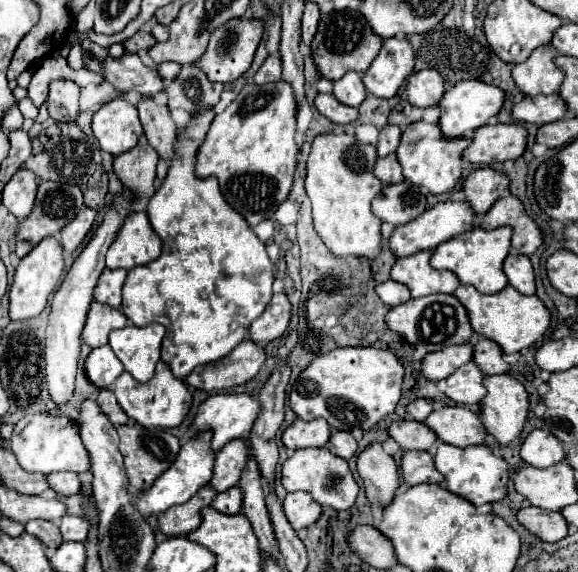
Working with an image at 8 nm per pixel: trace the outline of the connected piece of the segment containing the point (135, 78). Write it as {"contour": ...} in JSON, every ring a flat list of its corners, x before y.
{"contour":[[124,53,122,57,106,57,102,61,102,71,106,81,110,81,118,91,138,91,146,97,154,97,164,89,164,81,156,69,146,67,138,55]]}

